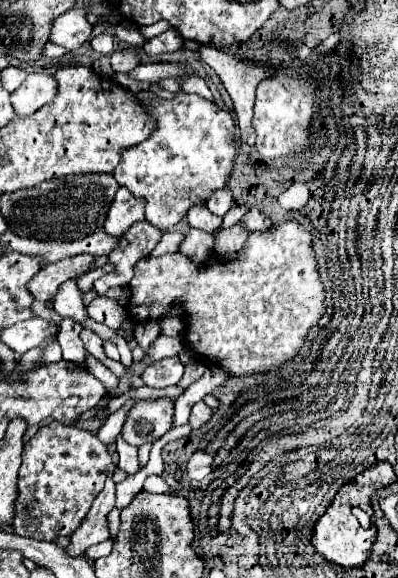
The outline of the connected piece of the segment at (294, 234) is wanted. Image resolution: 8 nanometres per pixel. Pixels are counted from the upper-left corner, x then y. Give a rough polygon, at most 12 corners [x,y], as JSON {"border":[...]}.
{"border":[[288,221],[196,267],[136,263],[136,321],[186,303],[186,341],[232,375],[298,357],[324,313]]}

